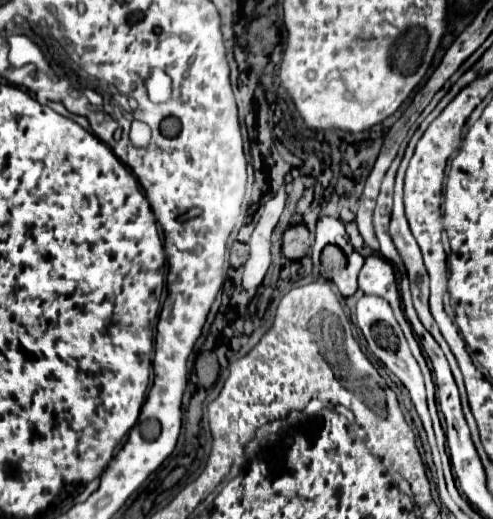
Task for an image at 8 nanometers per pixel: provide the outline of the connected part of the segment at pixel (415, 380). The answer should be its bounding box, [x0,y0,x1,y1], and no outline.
[357,296,435,438]

